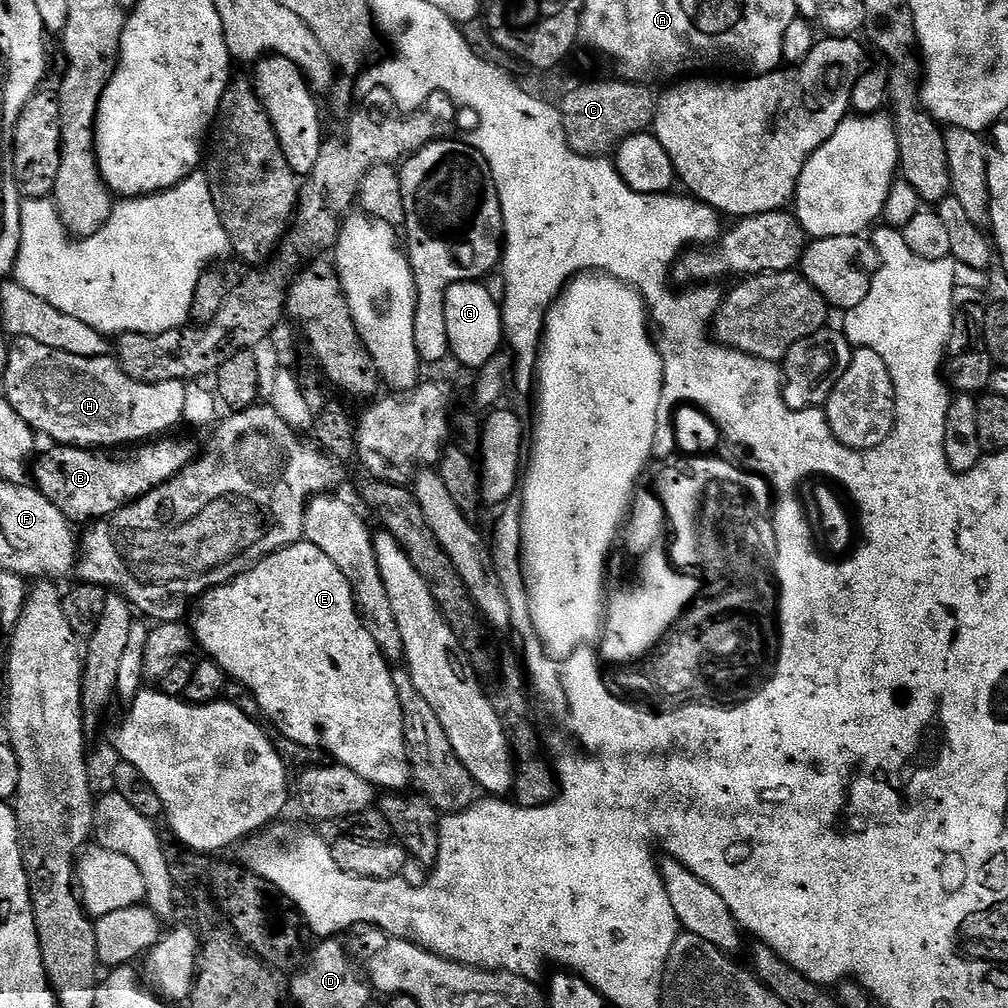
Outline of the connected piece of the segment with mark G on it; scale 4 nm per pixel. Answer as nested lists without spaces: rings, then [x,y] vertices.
[[[460,280],[448,288],[443,319],[451,355],[471,370],[480,369],[503,345],[503,311],[479,281]]]

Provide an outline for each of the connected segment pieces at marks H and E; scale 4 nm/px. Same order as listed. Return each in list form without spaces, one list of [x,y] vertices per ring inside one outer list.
[[[18,336],[9,343],[2,380],[2,396],[10,406],[36,434],[49,436],[60,446],[112,450],[115,444],[135,445],[163,437],[184,420],[185,381],[138,382],[126,375],[111,355],[78,358],[78,354],[50,350],[34,338]]]
[[[302,539],[296,544],[279,548],[274,554],[258,561],[253,568],[247,568],[242,575],[234,577],[229,584],[223,584],[205,592],[199,600],[195,601],[191,609],[190,627],[195,643],[204,651],[203,655],[207,659],[216,661],[229,681],[237,680],[236,684],[245,693],[250,694],[252,700],[256,699],[257,706],[272,719],[273,726],[277,728],[275,731],[279,735],[290,738],[296,744],[317,749],[321,753],[329,752],[332,755],[329,757],[335,763],[354,770],[358,778],[366,778],[366,782],[370,782],[377,790],[404,790],[407,789],[404,787],[408,783],[410,785],[413,783],[414,769],[408,750],[408,736],[404,733],[404,706],[394,686],[390,661],[382,654],[378,642],[370,638],[370,630],[366,630],[366,626],[361,622],[350,582],[342,574],[342,570],[334,566],[333,560],[326,554],[322,554],[322,550],[318,550],[318,546]]]

